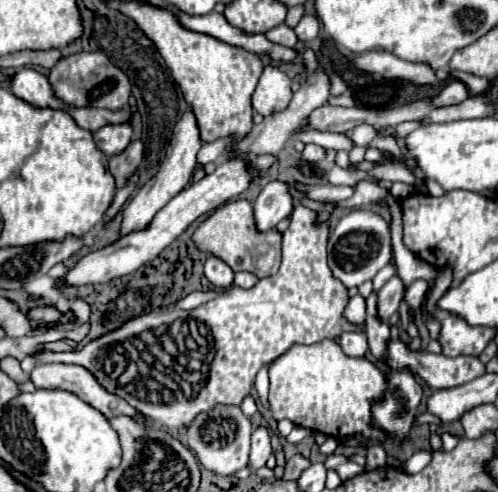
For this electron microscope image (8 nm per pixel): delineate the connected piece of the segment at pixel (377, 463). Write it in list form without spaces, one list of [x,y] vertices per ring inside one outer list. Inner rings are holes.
[[[380,444],[368,448],[366,456],[369,457],[369,465],[365,466],[366,471],[384,468],[386,466],[386,452],[384,452],[384,448]]]

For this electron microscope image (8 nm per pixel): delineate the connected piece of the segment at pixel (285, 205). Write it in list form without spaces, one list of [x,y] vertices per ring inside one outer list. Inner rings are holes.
[[[268,182],[266,188],[260,192],[260,196],[254,202],[254,220],[256,230],[266,232],[276,228],[276,224],[292,212],[292,188],[290,184],[282,182]]]

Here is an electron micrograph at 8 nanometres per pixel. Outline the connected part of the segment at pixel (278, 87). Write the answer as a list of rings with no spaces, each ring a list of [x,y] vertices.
[[[266,64],[252,94],[252,106],[262,116],[284,110],[292,98],[292,80],[276,66]]]

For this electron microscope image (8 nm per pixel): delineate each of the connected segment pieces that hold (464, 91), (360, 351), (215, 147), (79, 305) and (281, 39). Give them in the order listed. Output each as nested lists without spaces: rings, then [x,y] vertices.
[[[452,80],[452,82],[434,98],[434,102],[436,102],[436,106],[448,106],[448,104],[452,104],[452,102],[462,102],[462,100],[468,98],[468,96],[470,96],[468,86],[462,84],[462,82],[458,82],[458,80]]]
[[[344,332],[338,336],[338,344],[346,356],[364,356],[368,352],[368,342],[364,332]]]
[[[220,138],[220,140],[214,140],[214,142],[206,142],[202,146],[202,150],[198,152],[198,162],[204,166],[208,162],[214,162],[216,158],[220,158],[220,154],[224,154],[224,148],[226,144],[232,142],[232,138]]]
[[[76,300],[76,302],[72,304],[72,310],[76,310],[76,320],[78,320],[80,324],[90,318],[90,306],[88,306],[88,302],[84,302],[84,300]]]
[[[280,24],[280,26],[264,32],[264,36],[266,36],[270,42],[280,44],[280,46],[288,46],[288,48],[292,48],[292,46],[298,42],[294,30],[290,30],[286,24]]]

